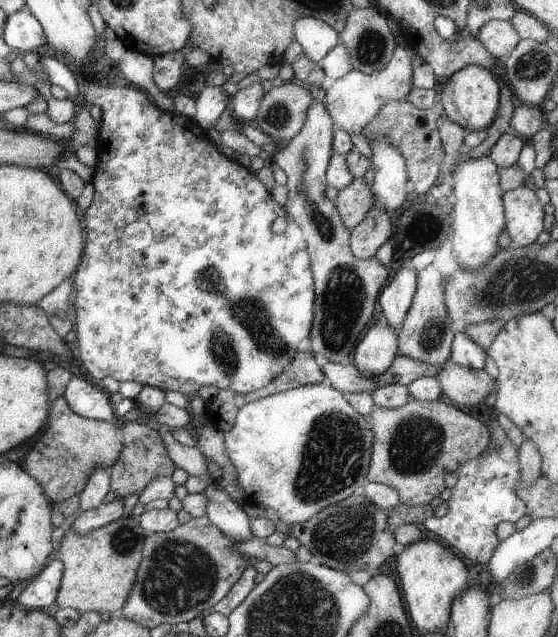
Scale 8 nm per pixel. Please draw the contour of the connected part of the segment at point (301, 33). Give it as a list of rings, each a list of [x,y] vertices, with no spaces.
[[[302,16],[294,20],[292,32],[294,32],[294,40],[302,48],[302,54],[314,64],[318,64],[328,50],[340,44],[338,34],[326,22],[320,22],[312,16]]]

